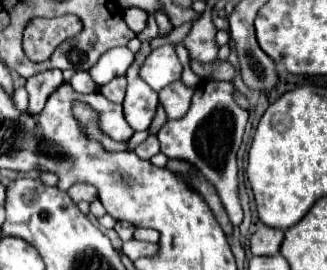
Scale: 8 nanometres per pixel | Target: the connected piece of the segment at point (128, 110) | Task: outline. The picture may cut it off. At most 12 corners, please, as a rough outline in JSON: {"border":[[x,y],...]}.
{"border":[[142,43],[128,69],[124,117],[134,131],[146,131],[158,107],[138,71],[150,53]]}

